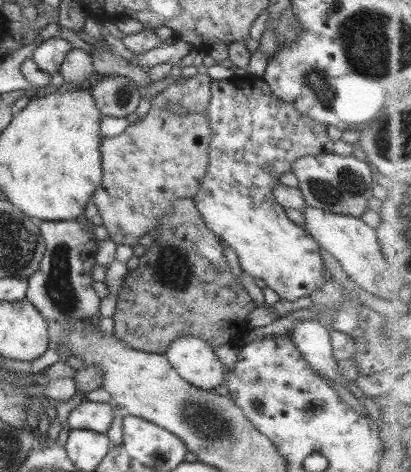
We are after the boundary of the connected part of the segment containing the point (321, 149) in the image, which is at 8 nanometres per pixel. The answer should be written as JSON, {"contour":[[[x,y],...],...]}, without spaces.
{"contour":[[[246,74],[242,77],[231,77],[222,81],[212,80],[210,84],[210,100],[208,100],[208,108],[204,109],[204,119],[207,119],[211,129],[211,139],[209,140],[209,164],[207,171],[204,173],[204,178],[200,181],[200,186],[193,200],[195,202],[195,208],[200,215],[201,221],[204,221],[205,226],[218,238],[222,243],[228,245],[230,249],[236,254],[239,266],[242,270],[246,271],[250,277],[256,279],[262,279],[265,285],[274,290],[280,300],[294,301],[298,297],[310,296],[313,291],[317,290],[317,287],[324,283],[325,268],[322,262],[322,257],[318,252],[318,244],[315,239],[301,226],[294,224],[291,220],[286,218],[284,214],[284,208],[278,205],[269,192],[274,185],[280,185],[279,177],[283,173],[290,173],[292,171],[292,162],[303,155],[318,155],[327,154],[332,152],[333,141],[328,138],[326,134],[327,126],[325,123],[314,122],[312,119],[302,115],[288,103],[283,103],[278,100],[269,91],[269,87],[261,78],[256,78]]]}

